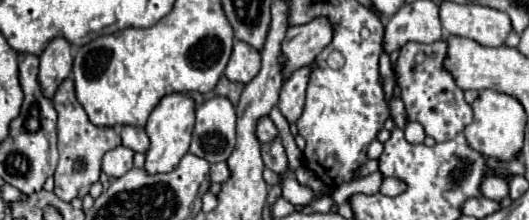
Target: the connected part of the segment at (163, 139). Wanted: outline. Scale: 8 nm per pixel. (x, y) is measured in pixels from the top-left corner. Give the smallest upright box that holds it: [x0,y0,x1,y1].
[144,93,196,175]

